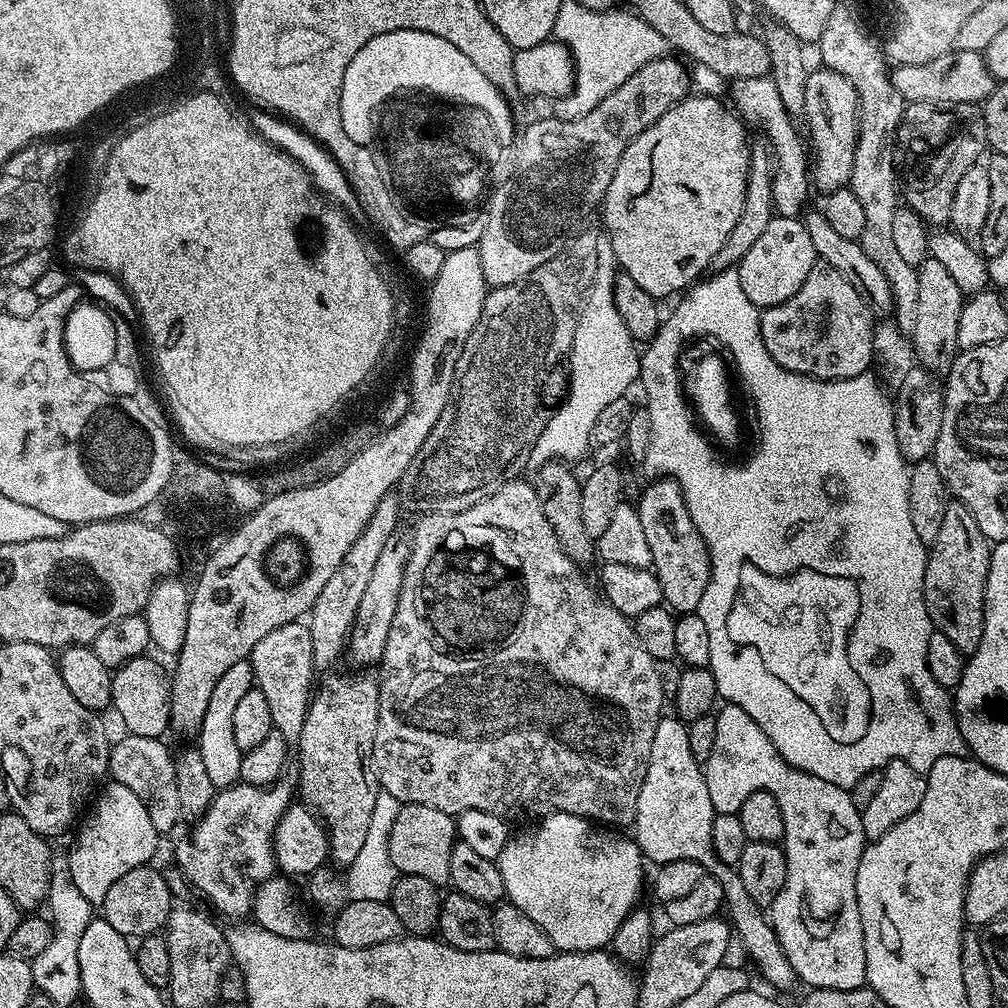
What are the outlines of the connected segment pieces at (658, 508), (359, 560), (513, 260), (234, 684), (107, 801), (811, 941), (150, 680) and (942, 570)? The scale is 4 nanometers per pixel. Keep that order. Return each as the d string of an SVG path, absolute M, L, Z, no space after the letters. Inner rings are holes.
M656 478L651 482L653 484L645 486L636 509L638 518L642 518L642 530L650 545L652 573L658 578L658 586L662 586L663 603L673 613L695 612L699 609L702 594L706 594L706 586L710 582L712 567L706 542L702 542L702 534L698 534L690 518L690 510L686 510L678 482L671 478Z
M389 494L382 498L382 502L378 502L370 522L362 530L354 546L346 550L346 558L342 558L338 570L334 570L334 575L326 582L322 594L318 594L318 602L314 602L314 606L309 610L306 623L310 630L310 643L314 646L314 666L317 673L327 673L331 669L328 667L339 656L345 655L348 636L352 633L352 623L358 605L362 602L362 593L370 583L374 565L378 563L378 557L386 542L390 542L390 538L397 535L399 528L396 527L400 524L400 512L402 513L402 505L399 495Z
M672 54L660 56L657 60L646 62L646 66L634 70L634 74L630 74L630 78L626 78L626 82L622 82L622 86L618 86L618 90L614 90L614 94L606 94L606 98L602 98L602 102L598 102L598 106L594 106L594 110L590 110L590 114L579 116L578 118L570 118L569 120L558 120L555 118L549 118L549 120L536 120L525 132L523 129L523 131L519 133L518 156L520 152L520 169L518 169L505 184L498 185L496 193L489 198L488 213L484 216L484 229L481 230L480 241L478 241L482 274L484 275L484 281L489 284L489 286L492 288L501 288L502 286L513 284L522 278L526 278L526 274L530 274L530 270L542 266L542 262L550 262L550 258L554 258L554 254L561 252L561 250L582 231L585 227L584 219L586 219L595 208L597 211L597 209L603 205L604 195L610 186L610 178L614 178L614 170L618 170L618 162L622 158L626 146L630 146L630 142L634 142L634 138L638 138L638 134L642 134L642 130L654 126L654 122L658 122L658 118L662 118L662 114L666 114L666 110L670 110L678 101L689 95L690 72L684 69L683 63L685 64L683 59L677 58Z
M248 660L234 662L234 666L230 666L230 670L222 674L222 678L218 678L218 686L214 686L210 706L206 706L206 718L202 718L202 726L198 733L198 747L202 754L202 762L206 762L206 771L210 773L210 782L214 782L217 790L231 788L240 780L242 753L238 742L234 742L234 709L252 687L254 681L251 663Z
M111 781L97 795L90 812L81 819L78 834L68 850L72 880L84 898L94 906L101 905L106 891L127 871L147 865L156 852L160 833L154 829L147 806L134 790Z
M725 703L715 713L714 750L702 767L706 791L717 814L739 813L742 802L755 792L769 792L778 798L784 819L782 847L788 859L786 886L778 890L778 898L770 905L770 923L782 950L794 970L797 981L809 989L854 990L866 984L866 950L862 918L858 914L858 862L864 853L866 837L862 830L861 809L854 806L851 791L834 786L814 774L792 768L778 754L774 742L766 738L766 730L742 710L742 706Z
M145 654L126 662L112 674L112 703L116 708L120 720L125 724L127 731L133 736L163 737L164 731L169 731L172 723L172 682L169 673L164 673L164 668L156 660L151 660L151 655Z
M950 502L946 506L946 514L942 514L938 538L934 538L928 548L924 601L933 629L946 634L946 638L950 638L954 646L958 646L965 658L973 656L982 642L984 595L992 549L993 545L986 534L982 534L978 522L974 522L974 514L970 514L964 504Z

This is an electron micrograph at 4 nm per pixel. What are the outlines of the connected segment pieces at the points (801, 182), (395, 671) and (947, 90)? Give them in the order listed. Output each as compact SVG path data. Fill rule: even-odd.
M771 77L736 79L728 88L736 92L732 98L735 109L749 121L756 120L764 128L770 138L769 149L773 155L771 190L774 193L774 207L777 215L798 218L805 209L805 202L810 192L810 162L806 153L803 137L798 137L793 126L795 124L782 106L782 98L776 92L777 87Z
M523 479L507 480L494 495L482 502L478 502L474 506L470 506L470 510L462 510L454 514L429 512L421 515L417 519L420 521L417 522L416 529L410 532L412 542L410 558L404 571L404 581L402 582L402 590L400 591L398 606L394 614L394 622L390 626L390 638L386 638L386 650L382 654L378 665L380 717L378 718L378 730L374 738L374 746L372 747L372 766L376 770L376 779L379 787L383 791L389 792L394 798L398 798L401 804L434 806L434 810L442 810L446 815L453 818L461 816L466 810L486 810L498 818L515 822L515 820L522 819L523 816L543 818L555 812L565 812L566 814L583 816L585 820L603 822L608 826L620 826L616 824L628 824L628 826L632 826L636 822L638 790L642 790L642 782L646 778L646 766L650 758L650 746L654 746L654 730L658 730L658 722L665 711L664 703L666 703L666 697L662 690L662 682L658 679L656 659L650 654L646 654L646 650L642 650L642 646L638 642L635 623L618 610L614 610L614 606L610 606L598 591L597 585L593 581L591 584L584 577L585 569L581 565L575 564L566 554L566 550L562 550L562 546L558 546L558 538L554 534L554 530L550 526L550 522L546 522L546 514L542 514L542 506L538 502L538 494L535 487L529 481L527 484Z
M953 50L934 58L930 62L921 64L897 64L891 69L894 90L898 90L901 98L908 104L914 102L938 102L939 104L953 104L966 102L967 104L980 104L987 100L988 95L996 89L997 81L990 74L984 61L983 52L974 50Z

